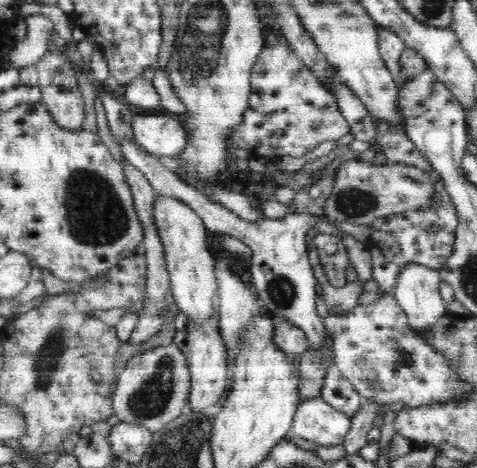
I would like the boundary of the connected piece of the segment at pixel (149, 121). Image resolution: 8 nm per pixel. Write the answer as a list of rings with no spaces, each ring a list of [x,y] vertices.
[[[154,111],[154,116],[134,116],[132,130],[136,143],[148,155],[172,157],[184,148],[187,134],[183,127],[170,116]]]

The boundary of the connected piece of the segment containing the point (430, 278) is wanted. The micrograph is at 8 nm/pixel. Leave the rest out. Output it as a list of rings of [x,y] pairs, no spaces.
[[[408,262],[400,270],[400,278],[398,278],[396,286],[391,291],[400,309],[406,314],[409,325],[414,332],[421,334],[421,336],[426,336],[426,332],[432,330],[436,322],[439,322],[444,317],[444,314],[449,313],[446,308],[447,303],[440,296],[441,283],[438,270]]]

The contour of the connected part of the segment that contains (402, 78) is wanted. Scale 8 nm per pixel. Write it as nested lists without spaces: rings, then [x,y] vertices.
[[[379,28],[379,52],[383,62],[387,64],[389,72],[392,74],[398,89],[402,90],[408,82],[409,76],[405,76],[400,67],[400,56],[405,50],[404,41],[402,41],[394,32]]]

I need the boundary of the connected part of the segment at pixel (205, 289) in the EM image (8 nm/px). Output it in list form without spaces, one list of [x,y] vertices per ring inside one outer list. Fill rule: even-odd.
[[[157,196],[153,207],[154,222],[164,249],[170,289],[179,311],[196,323],[217,316],[215,258],[208,246],[208,231],[204,221],[191,206],[174,196]]]

